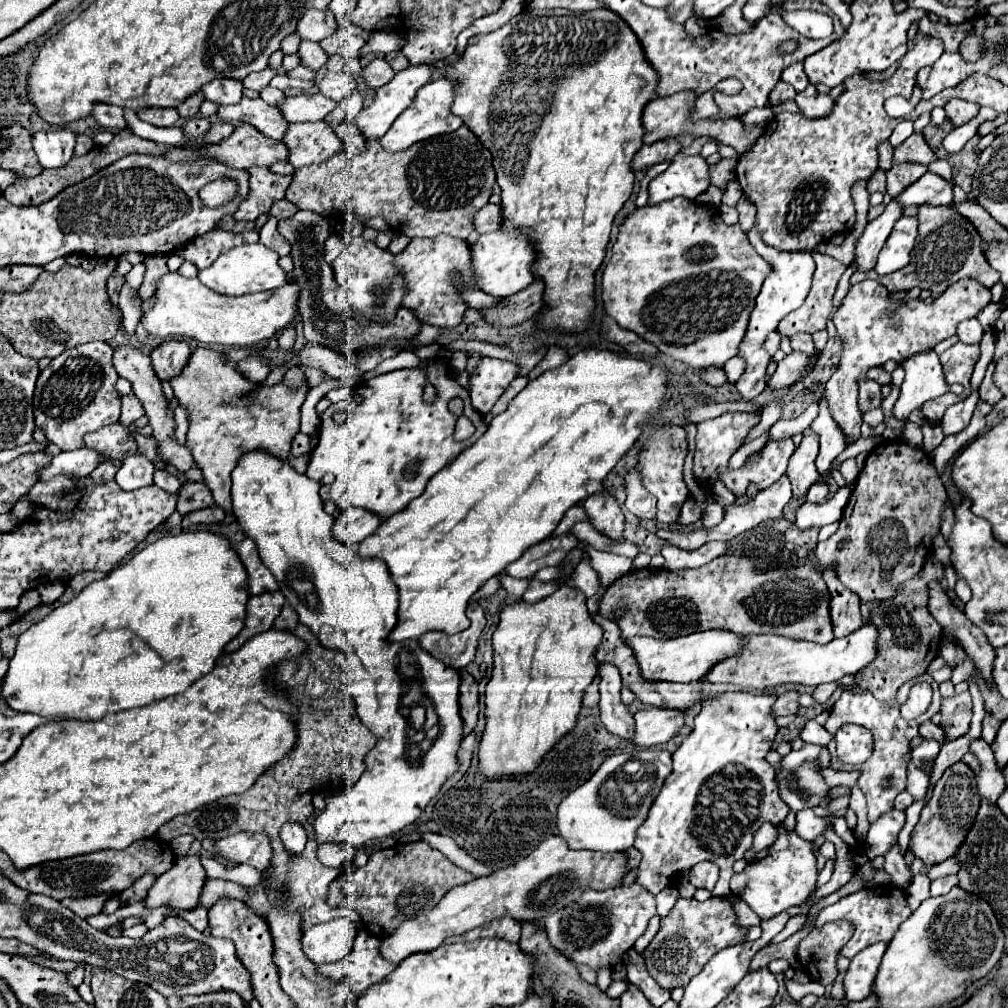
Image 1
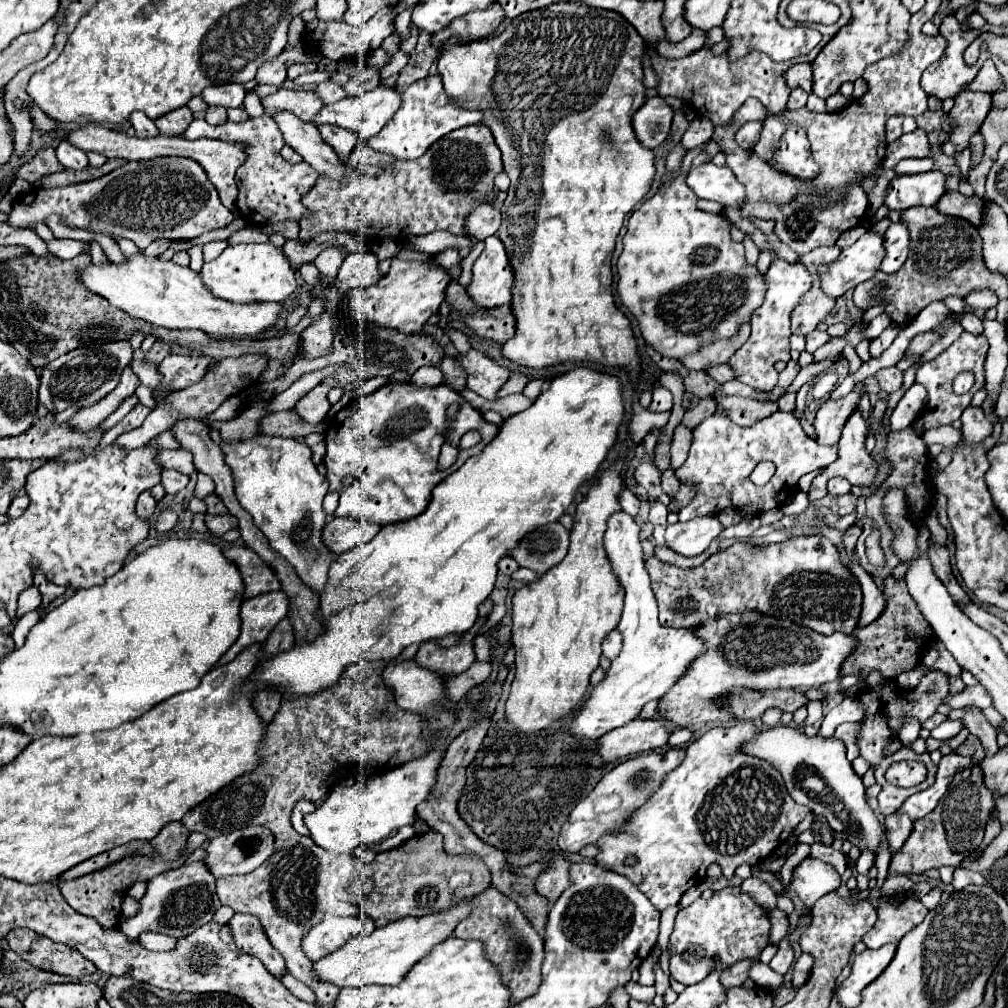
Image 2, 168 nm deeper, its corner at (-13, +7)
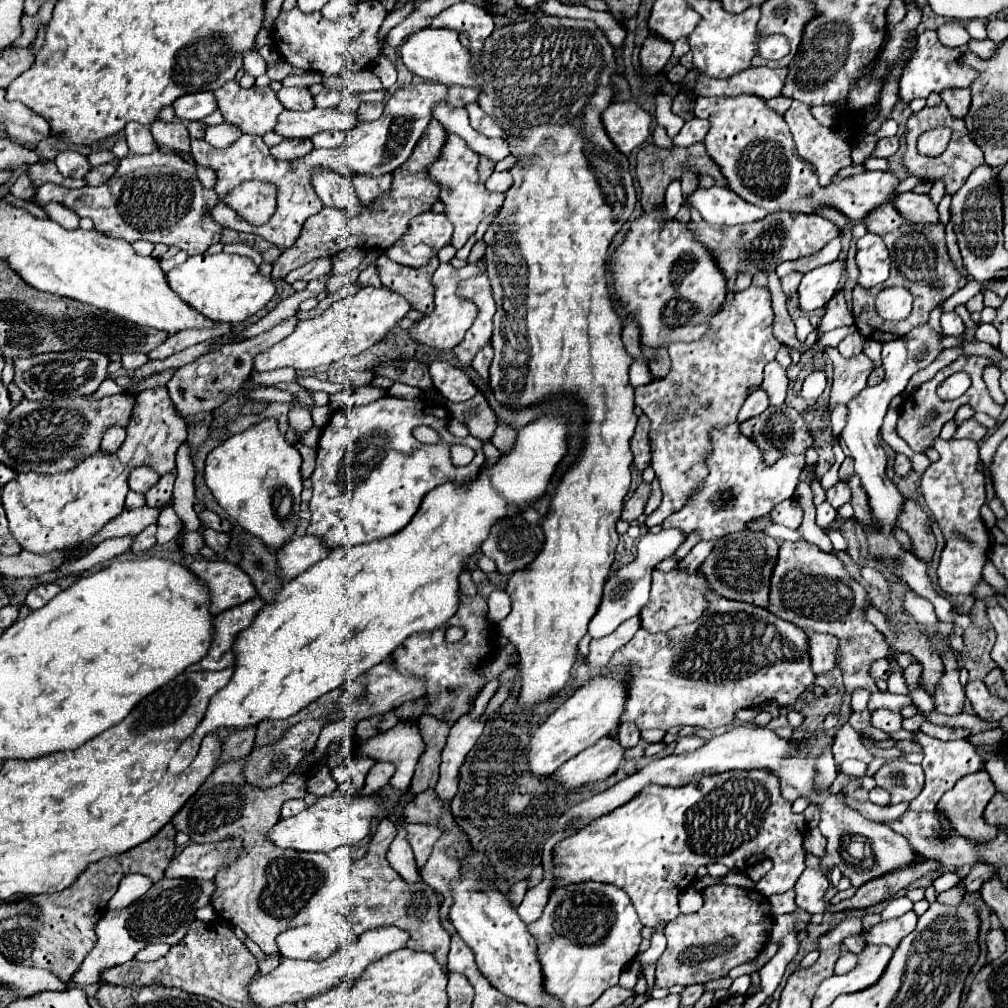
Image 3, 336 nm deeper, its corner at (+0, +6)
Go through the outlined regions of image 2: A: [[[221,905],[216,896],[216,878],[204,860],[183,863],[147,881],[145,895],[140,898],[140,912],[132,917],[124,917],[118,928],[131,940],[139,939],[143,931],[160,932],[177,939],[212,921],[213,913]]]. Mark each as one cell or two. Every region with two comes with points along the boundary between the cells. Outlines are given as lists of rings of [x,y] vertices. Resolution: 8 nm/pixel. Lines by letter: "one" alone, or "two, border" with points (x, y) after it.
A: one

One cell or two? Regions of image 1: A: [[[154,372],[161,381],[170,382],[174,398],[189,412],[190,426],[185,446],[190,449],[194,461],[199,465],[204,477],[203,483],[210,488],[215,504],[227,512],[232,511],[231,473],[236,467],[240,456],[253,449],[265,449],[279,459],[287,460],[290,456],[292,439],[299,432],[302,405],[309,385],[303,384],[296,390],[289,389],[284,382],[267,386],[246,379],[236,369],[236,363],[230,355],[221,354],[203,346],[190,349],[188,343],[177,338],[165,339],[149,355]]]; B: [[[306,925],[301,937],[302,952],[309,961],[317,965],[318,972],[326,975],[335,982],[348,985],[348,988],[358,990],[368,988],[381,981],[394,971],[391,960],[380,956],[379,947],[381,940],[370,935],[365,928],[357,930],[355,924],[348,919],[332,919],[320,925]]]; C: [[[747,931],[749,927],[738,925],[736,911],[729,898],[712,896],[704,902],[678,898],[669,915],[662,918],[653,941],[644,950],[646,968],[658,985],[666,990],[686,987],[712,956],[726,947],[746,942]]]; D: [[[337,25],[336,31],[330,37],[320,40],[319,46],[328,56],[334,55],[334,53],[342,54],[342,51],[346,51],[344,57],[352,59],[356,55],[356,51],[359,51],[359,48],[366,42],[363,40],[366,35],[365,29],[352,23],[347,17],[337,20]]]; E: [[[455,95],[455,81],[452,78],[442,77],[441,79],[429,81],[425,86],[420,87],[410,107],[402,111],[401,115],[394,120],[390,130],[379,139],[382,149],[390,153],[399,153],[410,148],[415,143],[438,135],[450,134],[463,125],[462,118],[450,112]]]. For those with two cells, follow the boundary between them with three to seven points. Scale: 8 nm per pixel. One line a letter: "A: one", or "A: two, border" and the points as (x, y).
A: two, border (193, 350), (181, 373), (173, 376), (168, 381)
B: two, border (359, 930), (349, 952), (343, 958), (317, 966)
C: one
D: one
E: one

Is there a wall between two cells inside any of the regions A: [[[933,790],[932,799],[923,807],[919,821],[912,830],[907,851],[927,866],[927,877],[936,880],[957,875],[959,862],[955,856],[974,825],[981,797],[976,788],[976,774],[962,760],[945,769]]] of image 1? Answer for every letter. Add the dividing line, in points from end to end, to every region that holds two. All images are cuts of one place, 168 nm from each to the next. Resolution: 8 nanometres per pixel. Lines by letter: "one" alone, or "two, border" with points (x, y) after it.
A: two, border (954, 858), (946, 858), (927, 868)

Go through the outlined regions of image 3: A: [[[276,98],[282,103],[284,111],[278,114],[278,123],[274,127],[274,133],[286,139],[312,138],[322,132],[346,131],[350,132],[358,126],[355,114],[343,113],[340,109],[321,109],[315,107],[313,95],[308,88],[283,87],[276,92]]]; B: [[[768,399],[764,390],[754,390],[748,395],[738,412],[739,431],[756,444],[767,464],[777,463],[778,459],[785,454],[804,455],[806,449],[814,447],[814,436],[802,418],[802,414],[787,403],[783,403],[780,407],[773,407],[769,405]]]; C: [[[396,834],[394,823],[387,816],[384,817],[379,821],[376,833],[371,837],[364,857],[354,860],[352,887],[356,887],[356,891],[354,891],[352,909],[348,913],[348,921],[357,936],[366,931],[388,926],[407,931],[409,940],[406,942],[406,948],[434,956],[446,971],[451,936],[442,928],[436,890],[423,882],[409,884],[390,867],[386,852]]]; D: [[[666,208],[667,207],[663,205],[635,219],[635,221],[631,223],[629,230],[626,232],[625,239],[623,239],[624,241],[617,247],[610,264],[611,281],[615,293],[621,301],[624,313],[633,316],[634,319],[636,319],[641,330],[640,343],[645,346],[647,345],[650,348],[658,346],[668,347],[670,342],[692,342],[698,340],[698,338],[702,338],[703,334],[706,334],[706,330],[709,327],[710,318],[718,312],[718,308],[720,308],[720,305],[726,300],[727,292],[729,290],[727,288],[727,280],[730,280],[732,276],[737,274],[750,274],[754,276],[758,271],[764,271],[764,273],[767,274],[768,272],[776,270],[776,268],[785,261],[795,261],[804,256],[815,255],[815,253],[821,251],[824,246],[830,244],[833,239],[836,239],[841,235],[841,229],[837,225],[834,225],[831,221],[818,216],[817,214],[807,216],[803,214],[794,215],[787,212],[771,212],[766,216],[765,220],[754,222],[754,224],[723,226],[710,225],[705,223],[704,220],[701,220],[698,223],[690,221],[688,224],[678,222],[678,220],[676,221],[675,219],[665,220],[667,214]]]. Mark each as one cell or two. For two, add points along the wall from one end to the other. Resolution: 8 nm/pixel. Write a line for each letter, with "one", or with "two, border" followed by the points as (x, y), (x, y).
A: two, border (314, 106), (308, 110), (284, 110)
B: two, border (769, 405), (759, 414), (739, 424)
C: one
D: two, border (687, 224), (685, 226), (709, 253), (722, 275), (727, 279)

